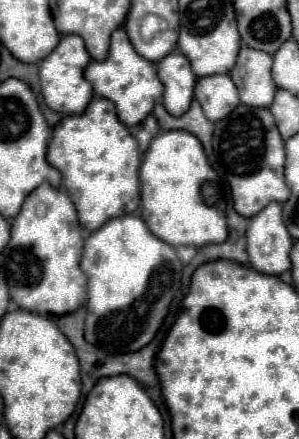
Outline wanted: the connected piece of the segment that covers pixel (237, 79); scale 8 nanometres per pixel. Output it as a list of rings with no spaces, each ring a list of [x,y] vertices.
[[[242,47],[230,77],[238,89],[240,101],[250,107],[270,107],[276,85],[270,75],[272,57],[258,49]]]

